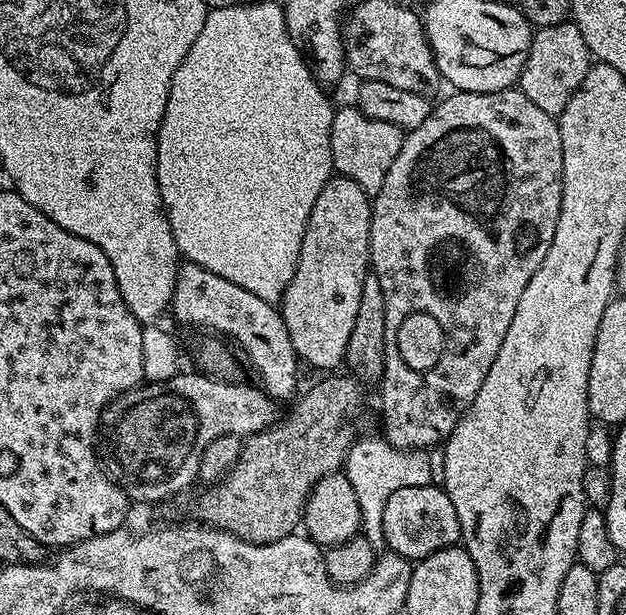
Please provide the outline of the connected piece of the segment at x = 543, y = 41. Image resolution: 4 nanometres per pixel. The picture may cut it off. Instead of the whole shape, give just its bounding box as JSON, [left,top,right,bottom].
[518,20,594,118]

